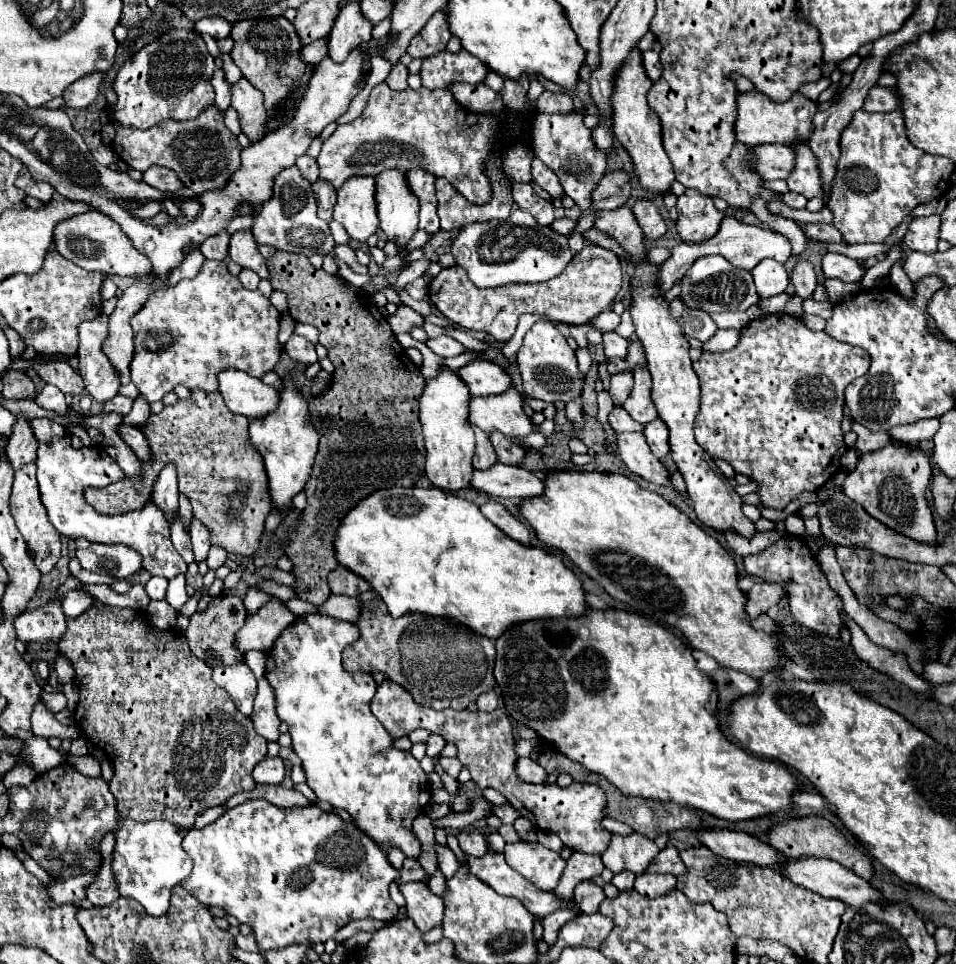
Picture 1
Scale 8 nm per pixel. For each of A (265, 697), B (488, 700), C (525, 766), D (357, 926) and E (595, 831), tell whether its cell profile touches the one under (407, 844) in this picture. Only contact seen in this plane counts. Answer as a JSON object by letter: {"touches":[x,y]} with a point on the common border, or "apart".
{"A":{"touches":[273,698]},"B":"apart","C":"apart","D":"apart","E":{"touches":[376,716]}}

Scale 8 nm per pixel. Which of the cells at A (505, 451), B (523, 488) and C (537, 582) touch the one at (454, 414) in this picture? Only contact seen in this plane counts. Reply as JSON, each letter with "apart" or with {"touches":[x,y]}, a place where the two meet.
{"A":"apart","B":{"touches":[471,477]},"C":{"touches":[442,488]}}

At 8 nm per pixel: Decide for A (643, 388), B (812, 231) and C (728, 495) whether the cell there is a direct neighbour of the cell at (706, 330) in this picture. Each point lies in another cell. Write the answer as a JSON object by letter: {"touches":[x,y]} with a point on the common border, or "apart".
{"A":"apart","B":"apart","C":{"touches":[681,330]}}

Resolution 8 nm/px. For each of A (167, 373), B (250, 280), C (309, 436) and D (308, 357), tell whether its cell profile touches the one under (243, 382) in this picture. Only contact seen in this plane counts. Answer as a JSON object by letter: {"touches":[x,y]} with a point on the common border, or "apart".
{"A":{"touches":[234,369]},"B":"apart","C":{"touches":[271,411]},"D":"apart"}

